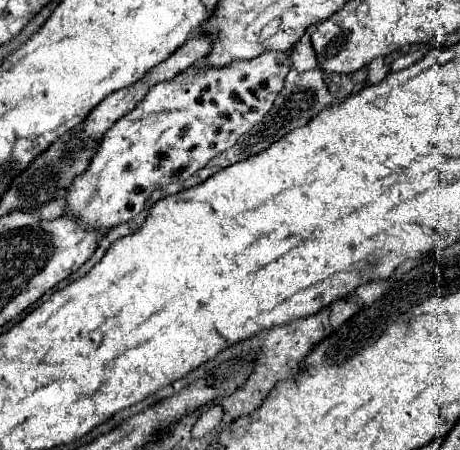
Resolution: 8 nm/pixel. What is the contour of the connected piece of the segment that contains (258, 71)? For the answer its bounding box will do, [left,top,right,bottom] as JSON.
[66,49,292,229]

